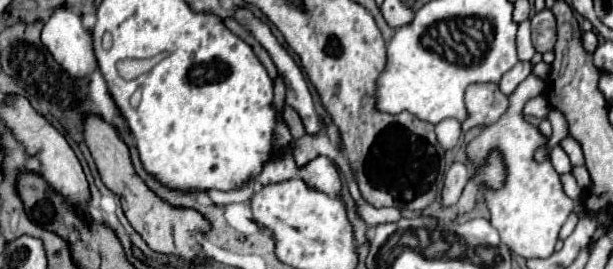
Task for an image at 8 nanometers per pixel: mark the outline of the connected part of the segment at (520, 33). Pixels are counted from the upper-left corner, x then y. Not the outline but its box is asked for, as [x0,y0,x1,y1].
[516,20,536,61]

